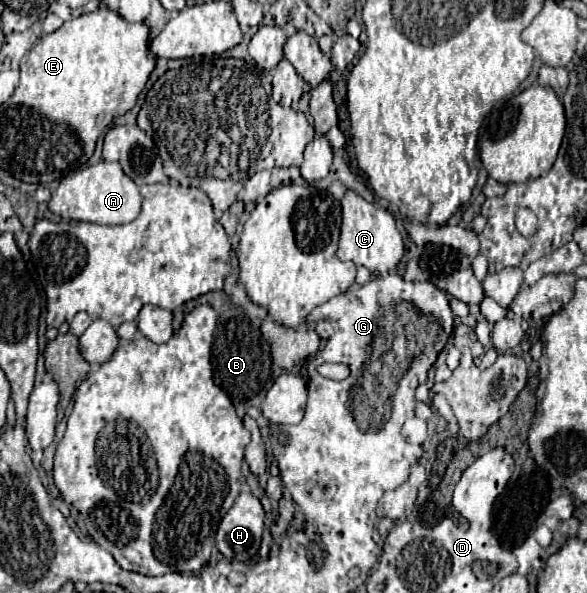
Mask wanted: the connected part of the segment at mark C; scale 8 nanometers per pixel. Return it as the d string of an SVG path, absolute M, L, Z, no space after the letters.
M352 189L344 193L340 203L342 203L342 235L340 235L338 257L342 261L354 261L356 265L370 269L370 273L374 275L386 275L394 271L404 257L404 241L396 227L394 215L366 201L362 195L358 195Z

